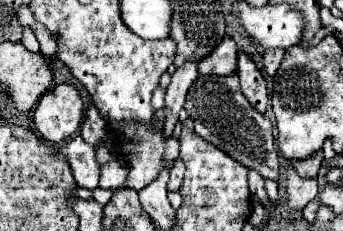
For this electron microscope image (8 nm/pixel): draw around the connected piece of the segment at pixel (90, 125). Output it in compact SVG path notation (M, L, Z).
M88 103L86 105L86 117L82 121L82 131L80 131L82 139L86 143L90 143L92 147L98 147L98 141L106 135L106 129L108 129L106 127L106 121L100 117L96 105L94 103Z

